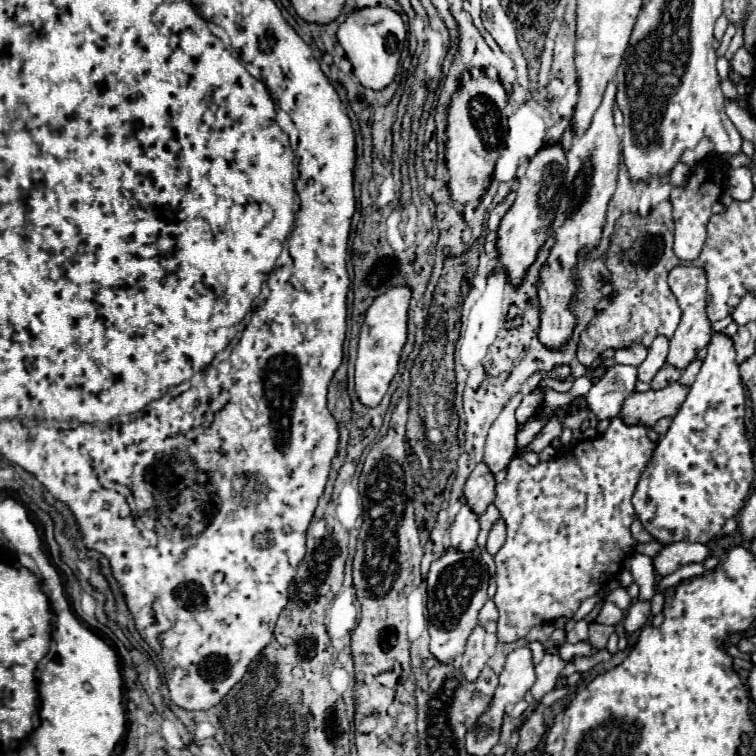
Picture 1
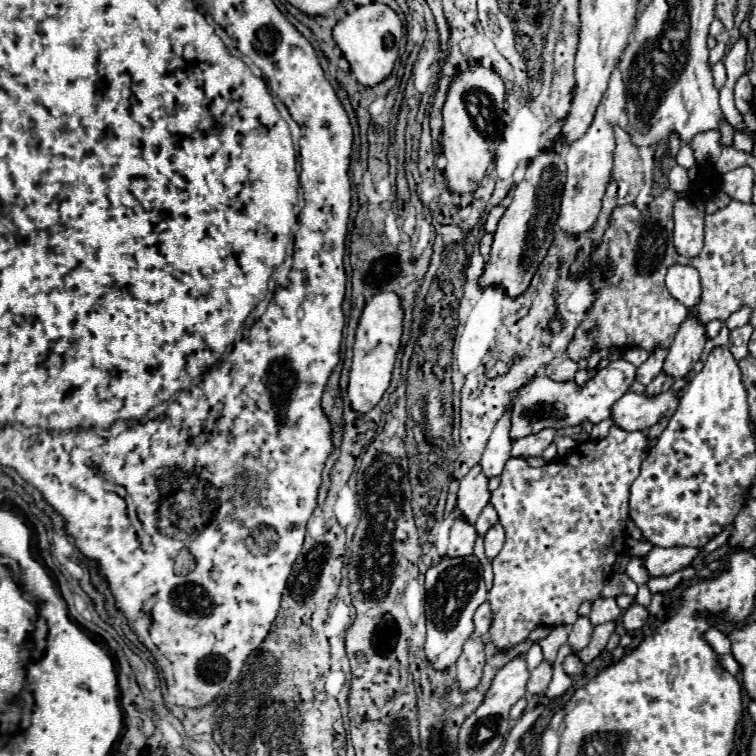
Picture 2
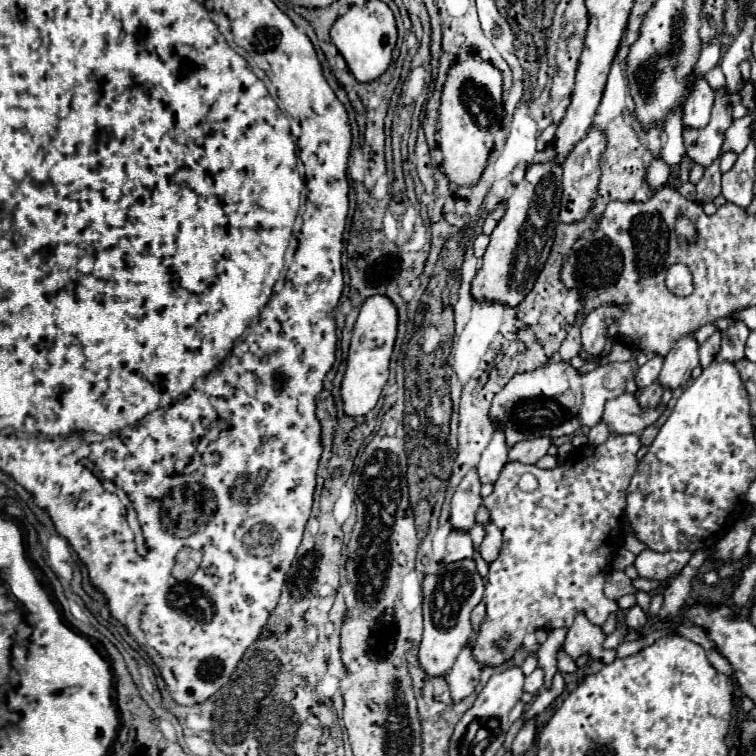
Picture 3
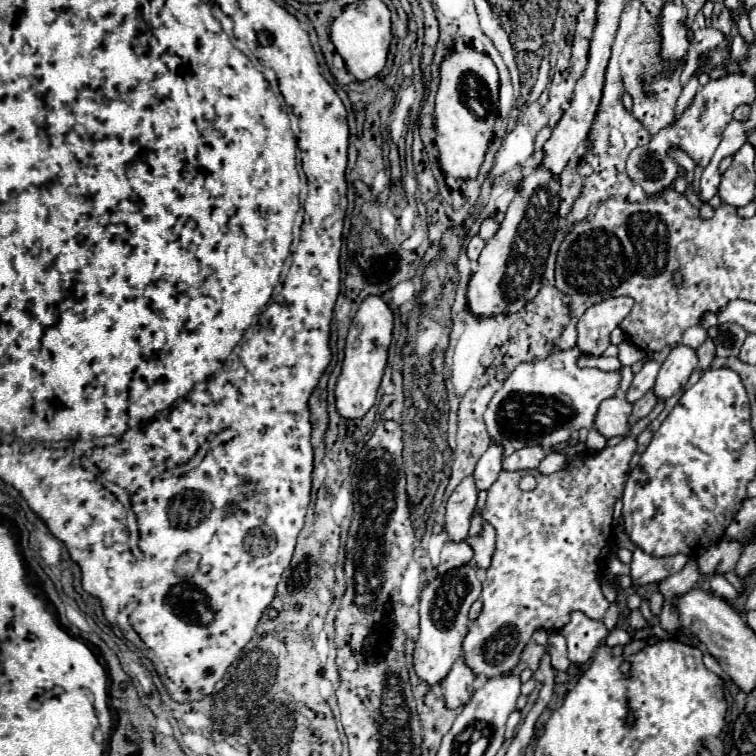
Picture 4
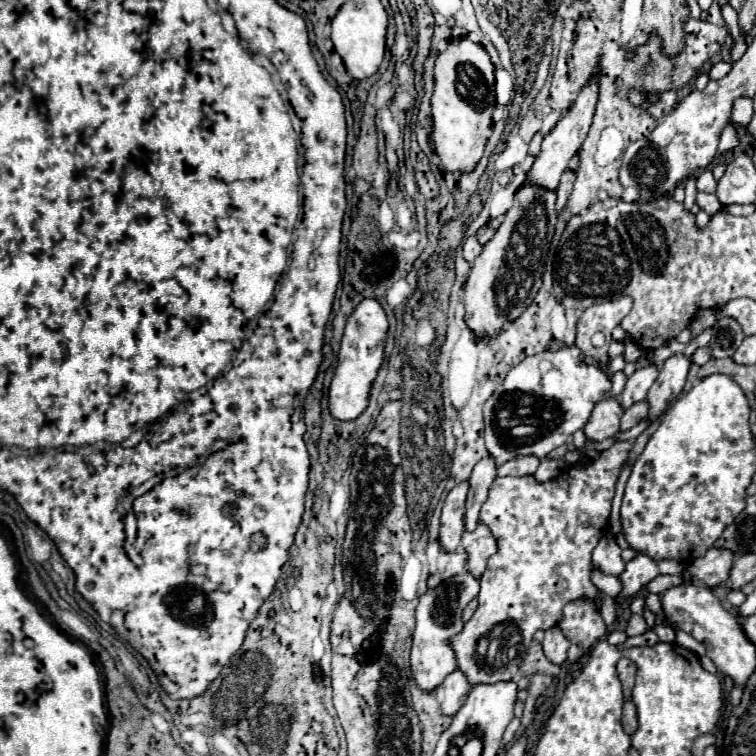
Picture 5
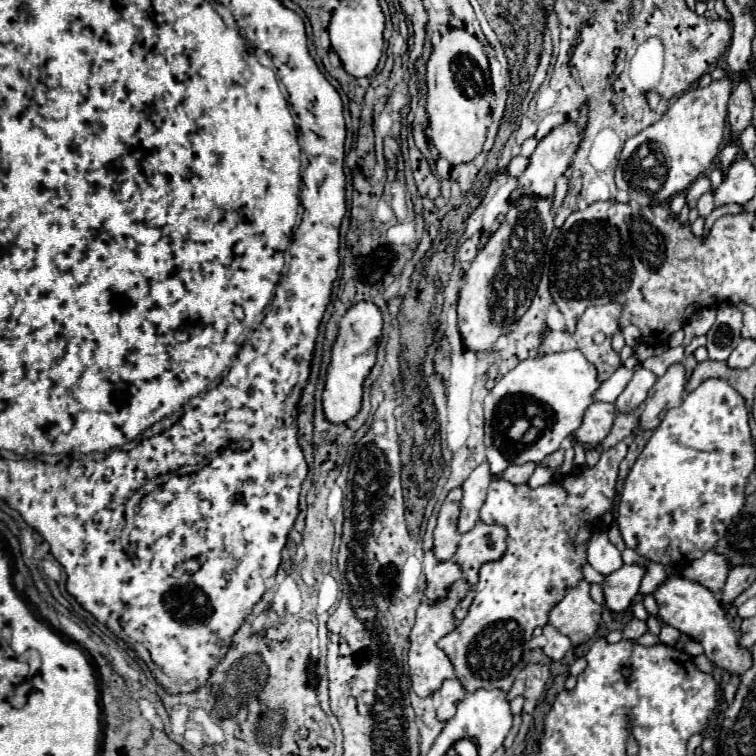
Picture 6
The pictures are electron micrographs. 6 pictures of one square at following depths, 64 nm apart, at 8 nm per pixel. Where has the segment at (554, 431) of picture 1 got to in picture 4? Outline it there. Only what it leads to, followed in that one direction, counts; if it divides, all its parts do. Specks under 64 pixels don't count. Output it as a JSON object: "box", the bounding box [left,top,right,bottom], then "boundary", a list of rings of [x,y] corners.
{"box":[502,448,546,472],"boundary":[[[522,448],[520,452],[514,452],[512,456],[504,458],[502,470],[506,472],[518,472],[518,470],[532,470],[538,468],[540,460],[546,456],[546,452],[540,452],[540,448]]]}

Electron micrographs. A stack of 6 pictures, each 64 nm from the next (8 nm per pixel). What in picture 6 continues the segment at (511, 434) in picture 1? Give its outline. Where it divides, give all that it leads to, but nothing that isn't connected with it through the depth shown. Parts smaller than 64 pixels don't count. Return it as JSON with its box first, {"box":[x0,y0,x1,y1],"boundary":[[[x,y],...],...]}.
{"box":[458,462,492,534],"boundary":[[[488,462],[474,468],[468,480],[464,480],[460,514],[458,514],[458,534],[464,534],[474,528],[478,520],[478,512],[484,504],[484,496],[486,496],[490,480],[492,480],[492,474],[488,472]]]}

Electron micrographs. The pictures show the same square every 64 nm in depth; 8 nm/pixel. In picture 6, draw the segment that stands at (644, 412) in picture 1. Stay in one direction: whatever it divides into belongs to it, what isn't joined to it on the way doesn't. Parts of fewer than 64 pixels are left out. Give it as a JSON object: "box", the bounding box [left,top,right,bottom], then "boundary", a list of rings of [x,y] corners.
{"box":[572,402,616,442],"boundary":[[[592,402],[582,416],[582,424],[572,432],[574,442],[600,442],[612,428],[612,420],[616,418],[614,404]]]}

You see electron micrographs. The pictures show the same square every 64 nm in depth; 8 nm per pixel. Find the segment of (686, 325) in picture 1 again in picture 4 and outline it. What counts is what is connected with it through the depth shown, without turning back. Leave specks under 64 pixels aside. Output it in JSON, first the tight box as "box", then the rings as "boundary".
{"box":[654,344,698,400],"boundary":[[[682,344],[674,348],[664,360],[654,384],[654,394],[658,396],[658,400],[668,400],[676,392],[680,392],[686,386],[692,370],[696,368],[696,362],[698,358],[692,348]]]}

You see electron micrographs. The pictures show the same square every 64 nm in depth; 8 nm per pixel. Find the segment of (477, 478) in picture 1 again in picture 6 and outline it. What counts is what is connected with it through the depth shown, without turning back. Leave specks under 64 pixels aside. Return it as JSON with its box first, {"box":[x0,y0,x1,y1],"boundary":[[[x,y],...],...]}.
{"box":[434,488,460,562],"boundary":[[[460,488],[448,492],[440,512],[438,524],[434,528],[434,556],[440,562],[452,560],[456,554],[456,544],[460,536],[456,536],[456,512],[460,512]]]}

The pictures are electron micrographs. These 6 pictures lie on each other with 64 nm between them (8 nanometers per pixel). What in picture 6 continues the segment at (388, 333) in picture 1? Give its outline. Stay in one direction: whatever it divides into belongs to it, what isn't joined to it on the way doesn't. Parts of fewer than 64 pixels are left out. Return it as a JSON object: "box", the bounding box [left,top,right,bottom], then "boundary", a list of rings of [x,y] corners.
{"box":[322,302,382,424],"boundary":[[[358,302],[340,318],[338,336],[332,346],[330,364],[322,392],[322,410],[328,422],[342,424],[354,418],[362,406],[362,384],[376,360],[378,338],[382,334],[382,314],[372,302]]]}

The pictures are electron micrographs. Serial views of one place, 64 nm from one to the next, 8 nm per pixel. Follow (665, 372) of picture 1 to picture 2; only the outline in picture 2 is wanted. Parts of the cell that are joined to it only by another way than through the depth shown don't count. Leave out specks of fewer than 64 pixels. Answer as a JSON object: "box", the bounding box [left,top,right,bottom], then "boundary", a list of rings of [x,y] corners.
{"box":[644,374,674,398],"boundary":[[[660,374],[660,376],[656,376],[656,378],[646,386],[644,396],[652,398],[652,396],[658,396],[658,394],[662,394],[662,392],[668,392],[668,390],[670,390],[670,386],[672,386],[672,382],[674,382],[674,378],[672,378],[672,376]]]}

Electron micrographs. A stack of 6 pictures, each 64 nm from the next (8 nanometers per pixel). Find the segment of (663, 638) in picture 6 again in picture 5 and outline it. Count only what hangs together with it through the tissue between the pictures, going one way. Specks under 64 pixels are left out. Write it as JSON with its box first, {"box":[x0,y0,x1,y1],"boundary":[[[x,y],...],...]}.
{"box":[654,624,676,642],"boundary":[[[658,624],[658,626],[654,628],[654,632],[658,634],[658,638],[660,638],[662,642],[674,642],[674,640],[676,640],[676,630],[674,630],[672,626]]]}

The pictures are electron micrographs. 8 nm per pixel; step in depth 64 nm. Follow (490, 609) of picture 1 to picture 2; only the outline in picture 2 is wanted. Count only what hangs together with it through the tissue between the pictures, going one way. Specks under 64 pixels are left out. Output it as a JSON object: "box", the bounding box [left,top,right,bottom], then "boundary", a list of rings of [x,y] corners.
{"box":[472,602,492,638],"boundary":[[[484,602],[478,606],[476,614],[474,614],[474,634],[472,638],[478,638],[478,636],[486,636],[488,634],[488,624],[492,622],[492,610],[490,610],[490,604]]]}

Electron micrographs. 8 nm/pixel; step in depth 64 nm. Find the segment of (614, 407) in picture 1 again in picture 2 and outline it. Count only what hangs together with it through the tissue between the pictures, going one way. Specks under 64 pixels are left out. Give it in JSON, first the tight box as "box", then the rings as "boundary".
{"box":[510,358,636,440],"boundary":[[[624,358],[612,360],[606,368],[596,370],[594,376],[584,386],[578,386],[574,380],[556,382],[548,376],[532,376],[518,390],[514,390],[510,438],[518,440],[530,434],[538,434],[544,428],[560,430],[566,426],[580,426],[584,422],[598,424],[610,418],[610,406],[628,392],[630,384],[634,382],[636,370],[636,366]]]}

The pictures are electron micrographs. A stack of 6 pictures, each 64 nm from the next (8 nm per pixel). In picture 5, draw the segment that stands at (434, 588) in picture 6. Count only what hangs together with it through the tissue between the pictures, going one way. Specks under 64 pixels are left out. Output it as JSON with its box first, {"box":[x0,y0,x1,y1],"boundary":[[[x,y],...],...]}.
{"box":[428,552,466,588],"boundary":[[[442,552],[436,560],[436,572],[432,576],[432,580],[428,580],[428,588],[436,588],[440,582],[456,576],[456,574],[462,574],[466,572],[466,558],[464,552],[452,552],[452,554],[446,554]]]}

